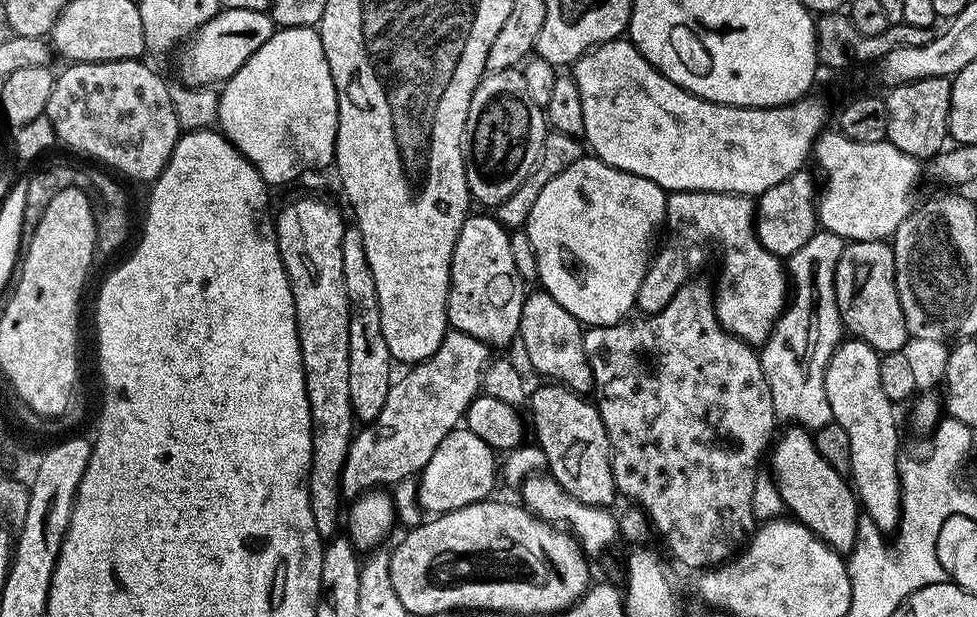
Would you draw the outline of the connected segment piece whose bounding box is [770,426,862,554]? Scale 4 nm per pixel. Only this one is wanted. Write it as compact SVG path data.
M799 426L789 427L787 431L781 440L779 437L775 441L770 452L770 475L778 486L778 494L782 494L785 509L811 535L823 540L831 551L833 548L836 552L844 552L843 554L851 553L856 541L856 527L862 519L862 509L851 483L842 473L834 470L834 466L830 466L830 462L826 462L822 454L818 454L811 431Z

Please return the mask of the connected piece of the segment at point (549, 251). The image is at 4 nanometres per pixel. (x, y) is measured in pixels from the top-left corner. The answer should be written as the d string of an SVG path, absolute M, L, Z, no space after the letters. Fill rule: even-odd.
M591 154L549 177L544 185L539 185L526 221L526 231L536 252L539 287L581 325L604 328L607 324L619 324L631 313L628 311L636 308L642 278L652 263L652 243L666 220L665 189L646 178L603 164Z

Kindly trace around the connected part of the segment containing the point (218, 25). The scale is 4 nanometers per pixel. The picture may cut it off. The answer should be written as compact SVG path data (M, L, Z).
M245 8L219 9L183 45L178 58L179 81L187 87L209 87L223 83L245 64L263 42L268 42L276 25L261 11Z

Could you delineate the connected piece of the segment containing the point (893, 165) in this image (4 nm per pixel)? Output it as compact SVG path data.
M825 130L820 133L814 145L814 160L824 171L824 189L819 189L815 205L819 227L826 232L838 234L845 242L858 240L887 241L895 233L913 207L912 191L920 180L921 161L898 150L898 146L882 142L854 142L839 130Z

